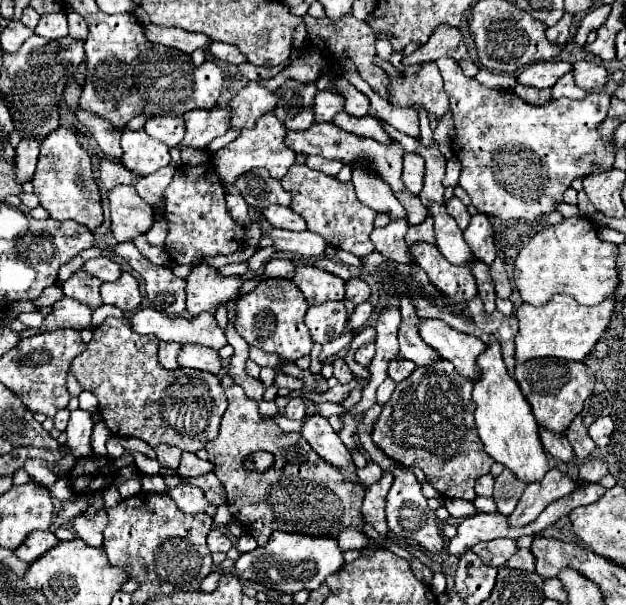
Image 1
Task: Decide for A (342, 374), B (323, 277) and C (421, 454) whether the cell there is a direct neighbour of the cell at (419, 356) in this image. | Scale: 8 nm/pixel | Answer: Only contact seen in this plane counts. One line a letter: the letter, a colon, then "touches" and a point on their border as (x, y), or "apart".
A: apart
B: apart
C: touches (429, 365)

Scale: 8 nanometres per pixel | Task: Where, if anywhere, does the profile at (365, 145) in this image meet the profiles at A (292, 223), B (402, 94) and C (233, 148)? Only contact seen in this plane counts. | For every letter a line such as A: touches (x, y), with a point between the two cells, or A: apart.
A: apart
B: apart
C: touches (287, 145)

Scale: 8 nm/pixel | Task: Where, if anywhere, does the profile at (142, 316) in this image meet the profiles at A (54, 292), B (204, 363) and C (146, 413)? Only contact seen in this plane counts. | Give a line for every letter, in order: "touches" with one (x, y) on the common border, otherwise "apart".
A: apart
B: touches (200, 344)
C: touches (140, 332)

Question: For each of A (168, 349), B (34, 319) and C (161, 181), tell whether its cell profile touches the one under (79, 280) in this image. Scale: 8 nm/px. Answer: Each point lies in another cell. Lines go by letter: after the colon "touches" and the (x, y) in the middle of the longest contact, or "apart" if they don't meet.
A: apart
B: apart
C: apart

